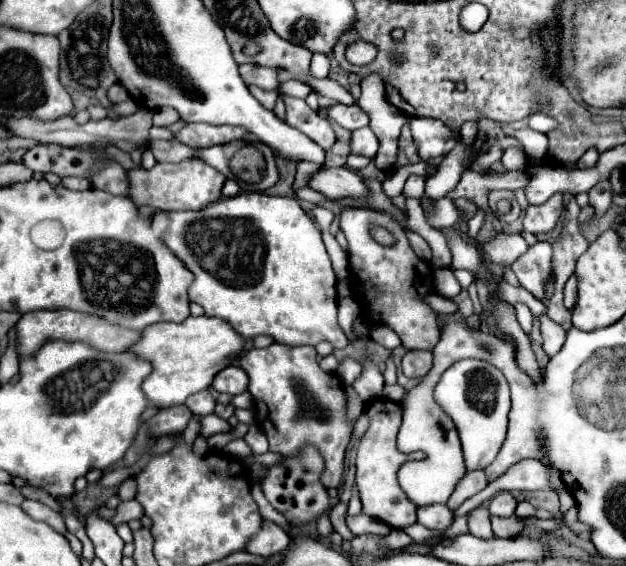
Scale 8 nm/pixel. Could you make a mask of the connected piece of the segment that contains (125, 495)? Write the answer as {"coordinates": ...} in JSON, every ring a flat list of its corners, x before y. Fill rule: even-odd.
{"coordinates":[[128,478,120,488,118,488,118,496,122,500,132,500,136,496,136,478]]}

